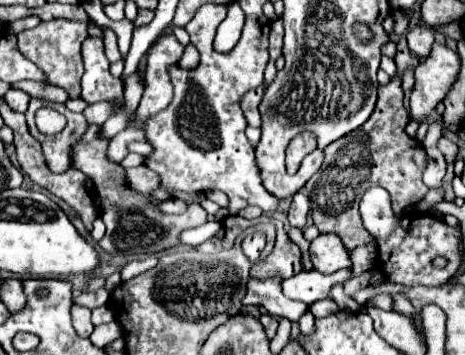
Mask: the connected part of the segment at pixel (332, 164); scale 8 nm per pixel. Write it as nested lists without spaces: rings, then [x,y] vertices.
[[[403,35],[397,41],[395,63],[397,63],[397,75],[387,85],[379,87],[377,105],[369,121],[365,121],[365,125],[361,125],[353,133],[347,133],[345,137],[327,145],[323,151],[325,159],[321,169],[305,185],[311,201],[311,217],[315,227],[321,233],[339,235],[349,251],[357,245],[373,241],[373,237],[365,233],[361,225],[361,217],[357,213],[359,201],[369,187],[379,185],[387,189],[395,213],[403,213],[405,207],[417,205],[427,195],[427,185],[423,183],[423,173],[427,169],[427,153],[419,141],[411,139],[405,133],[409,115],[403,107],[401,79],[403,73],[409,67],[417,67],[419,61],[411,57],[407,39]]]

